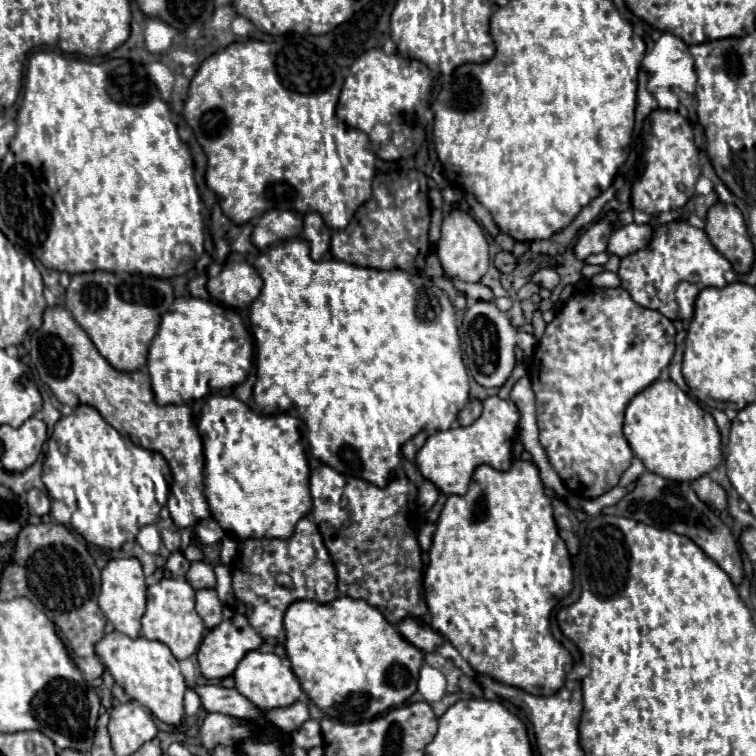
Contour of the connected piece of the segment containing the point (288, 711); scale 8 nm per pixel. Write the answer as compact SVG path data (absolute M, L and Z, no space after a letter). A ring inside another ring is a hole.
M294 702L292 706L286 706L286 708L268 710L264 716L266 716L268 724L272 724L278 730L282 730L284 734L296 732L310 718L308 716L308 708L306 708L304 702Z

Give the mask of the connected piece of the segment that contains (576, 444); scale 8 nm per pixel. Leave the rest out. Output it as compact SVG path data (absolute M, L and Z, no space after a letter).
M582 286L556 312L536 350L538 376L530 376L536 394L540 444L544 446L554 470L564 486L580 498L596 498L614 488L630 466L634 454L622 434L624 410L628 402L668 366L674 354L676 330L672 322L656 310L638 306L624 288Z

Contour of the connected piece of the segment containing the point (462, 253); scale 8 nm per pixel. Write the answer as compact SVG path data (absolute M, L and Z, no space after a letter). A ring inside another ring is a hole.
M452 210L444 216L442 236L436 244L436 252L438 252L440 264L442 264L448 280L458 278L464 282L480 282L488 270L488 264L490 264L488 242L482 234L482 228L478 226L478 222L470 214L462 212L462 210Z

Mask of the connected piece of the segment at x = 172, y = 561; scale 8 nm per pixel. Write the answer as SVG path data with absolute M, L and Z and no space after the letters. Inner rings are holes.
M180 550L170 554L170 558L168 558L168 562L166 562L166 570L170 570L170 572L172 572L174 576L178 576L178 578L184 578L186 572L188 572L188 568L190 568L190 562L184 558L184 554L182 554Z

